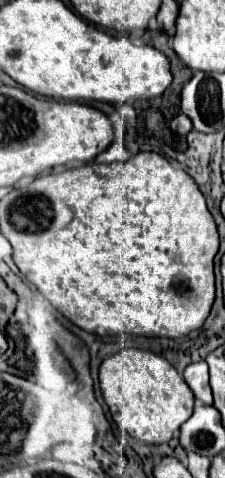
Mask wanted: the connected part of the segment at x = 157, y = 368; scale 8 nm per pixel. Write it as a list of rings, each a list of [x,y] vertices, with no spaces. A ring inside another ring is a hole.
[[[124,349],[100,365],[100,389],[114,421],[142,443],[166,443],[192,415],[194,393],[184,377],[160,355],[142,349]]]

